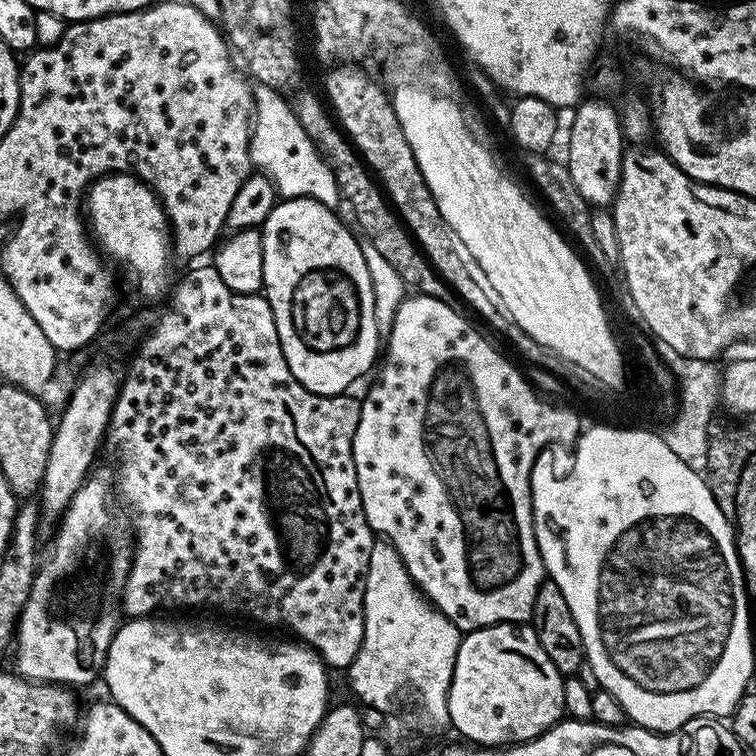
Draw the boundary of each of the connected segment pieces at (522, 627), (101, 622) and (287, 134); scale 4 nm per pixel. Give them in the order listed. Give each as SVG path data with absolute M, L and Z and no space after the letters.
M527 623L492 624L488 628L479 628L461 639L458 658L454 662L454 678L448 695L451 727L457 728L465 741L485 748L533 740L565 719L564 682L565 677L560 675L554 662L550 662L546 650L542 650L538 642L538 634Z
M89 475L55 525L56 537L48 548L48 557L39 561L36 577L30 586L30 598L26 598L26 606L20 611L14 637L14 660L16 656L15 671L26 680L65 686L92 684L95 680L97 683L97 670L103 669L110 642L122 623L120 607L126 578L132 569L134 536L129 525L127 528L120 524L116 517L118 500L114 495L113 481L96 475Z
M259 83L255 90L253 91L253 126L251 132L251 142L250 142L250 156L253 162L253 165L264 175L269 177L273 183L277 193L284 197L285 199L292 199L294 197L311 197L312 200L320 201L324 205L334 208L337 207L337 203L341 203L342 197L340 195L340 188L337 185L337 179L334 178L333 171L330 170L329 166L323 158L320 157L318 151L316 151L316 146L313 140L309 137L308 134L302 129L302 124L297 118L297 115L294 114L292 107L288 104L287 97L279 90L274 90L272 87L268 87L264 84Z

